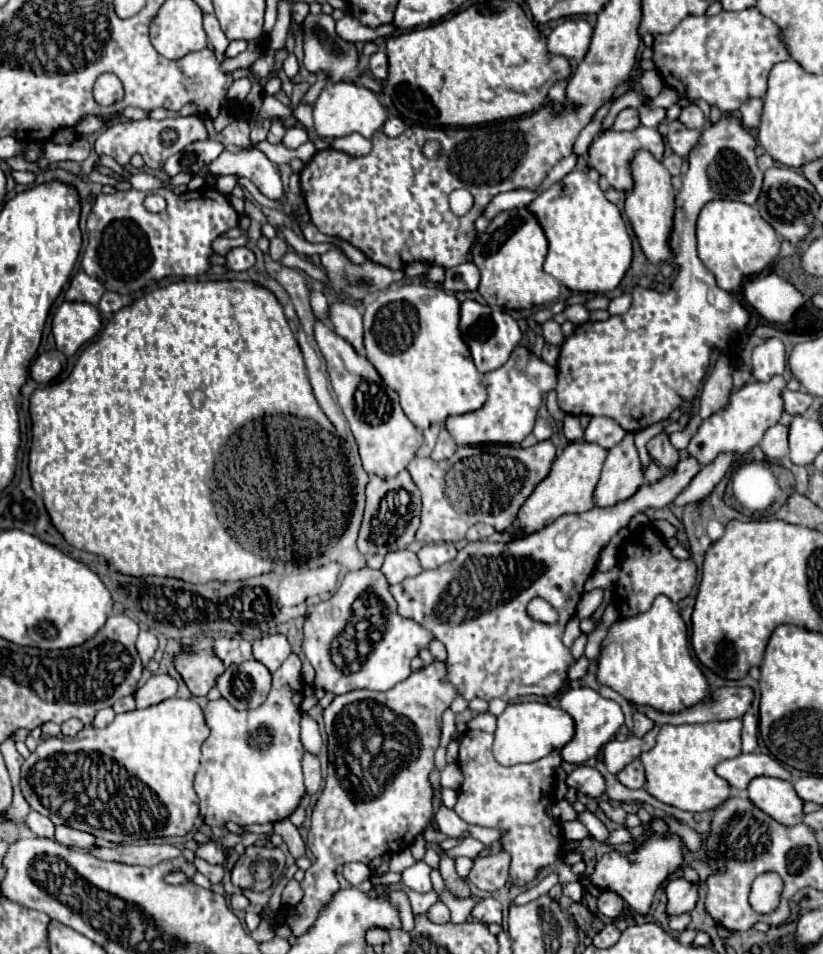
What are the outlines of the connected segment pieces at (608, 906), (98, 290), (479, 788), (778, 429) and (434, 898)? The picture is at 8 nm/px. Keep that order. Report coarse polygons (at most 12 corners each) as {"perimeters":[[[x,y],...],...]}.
{"perimeters":[[[611,891],[597,898],[597,908],[607,918],[619,918],[623,898]],[[77,272],[65,292],[73,302],[97,306],[105,288]],[[467,730],[455,812],[503,832],[509,882],[563,856],[547,808],[561,754],[501,766]],[[775,424],[765,432],[761,450],[769,460],[789,452],[789,426]],[[402,882],[388,886],[405,891],[409,898],[414,915],[426,913],[439,901],[434,889],[420,894],[403,886]]]}

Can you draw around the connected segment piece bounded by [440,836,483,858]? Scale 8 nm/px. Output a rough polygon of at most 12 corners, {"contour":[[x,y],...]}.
{"contour":[[475,838],[445,850],[440,855],[475,858],[483,844]]}

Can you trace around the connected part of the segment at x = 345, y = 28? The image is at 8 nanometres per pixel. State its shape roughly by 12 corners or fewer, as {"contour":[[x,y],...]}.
{"contour":[[345,14],[335,32],[345,42],[373,42],[397,32],[395,24],[363,26]]}

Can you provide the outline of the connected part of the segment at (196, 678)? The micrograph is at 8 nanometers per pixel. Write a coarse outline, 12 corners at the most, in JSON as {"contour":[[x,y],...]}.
{"contour":[[213,640],[181,652],[175,666],[193,696],[207,696],[225,672]]}

